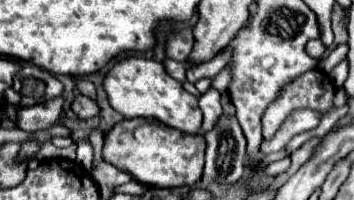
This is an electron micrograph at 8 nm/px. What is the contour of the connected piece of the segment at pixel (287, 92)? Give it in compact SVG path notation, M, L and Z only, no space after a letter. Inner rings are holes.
M309 70L289 84L283 86L279 92L279 98L271 102L271 106L265 110L261 118L263 126L263 138L269 140L277 132L277 126L287 118L289 112L297 108L311 108L317 112L327 112L333 106L333 96L335 96L335 86L331 78L327 78L319 70Z

